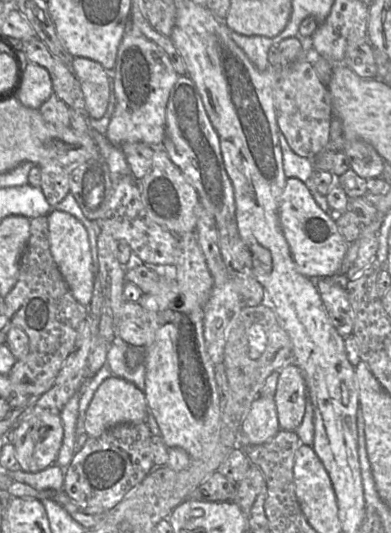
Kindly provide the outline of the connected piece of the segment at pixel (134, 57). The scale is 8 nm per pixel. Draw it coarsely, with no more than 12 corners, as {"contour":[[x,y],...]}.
{"contour":[[130,25],[113,69],[105,133],[162,147],[178,77],[166,52]]}

